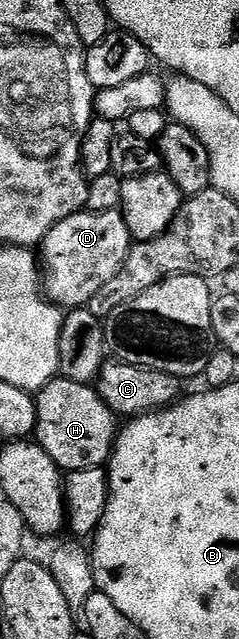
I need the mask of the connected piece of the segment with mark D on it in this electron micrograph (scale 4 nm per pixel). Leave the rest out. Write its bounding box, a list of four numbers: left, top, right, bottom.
[41,210,132,309]

